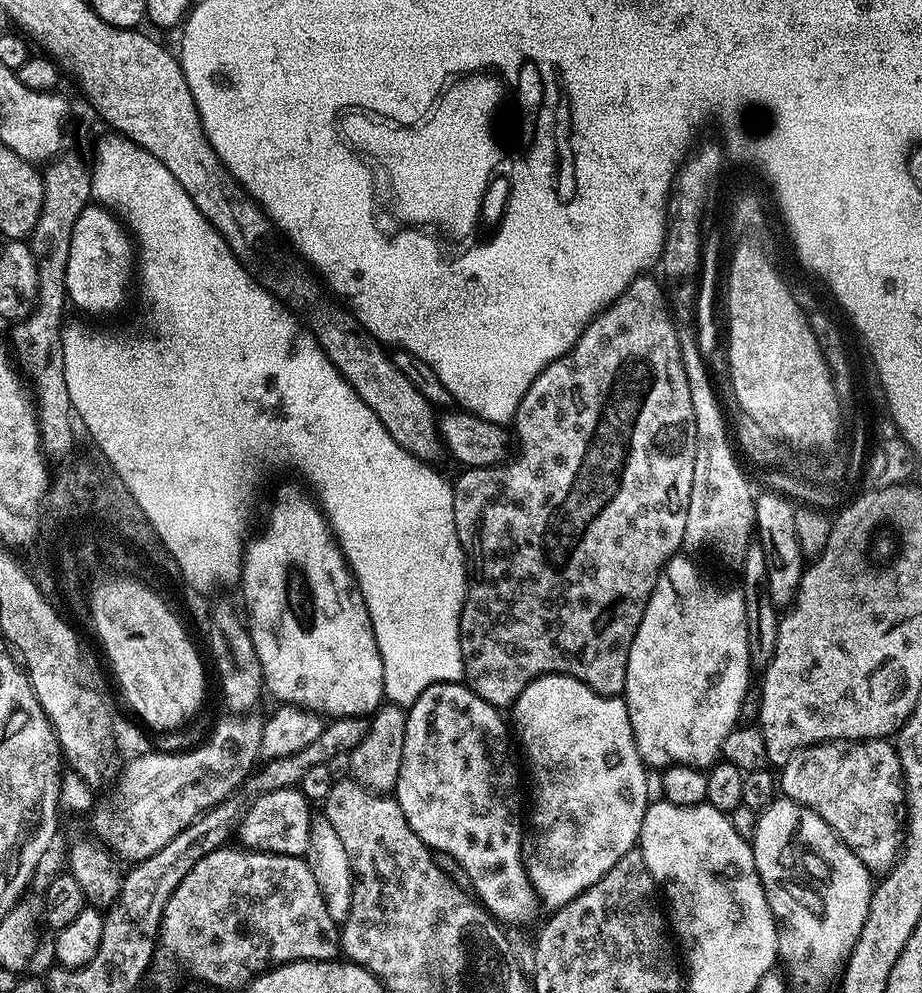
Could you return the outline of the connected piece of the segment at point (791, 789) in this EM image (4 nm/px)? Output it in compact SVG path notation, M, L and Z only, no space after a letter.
M869 738L863 742L834 740L797 748L778 772L778 788L787 799L818 814L835 830L840 840L873 873L892 867L902 847L902 809L905 807L900 759L887 739Z

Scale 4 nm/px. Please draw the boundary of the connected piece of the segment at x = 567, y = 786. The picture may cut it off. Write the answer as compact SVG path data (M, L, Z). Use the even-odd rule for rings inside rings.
M559 674L540 676L537 680L531 680L522 690L520 697L516 699L514 705L514 720L534 722L538 714L542 714L542 724L552 724L552 722L556 722L556 726L558 726L558 722L570 722L570 724L572 724L572 722L578 722L578 724L586 724L586 730L588 730L586 748L578 750L578 756L584 756L584 758L578 758L578 782L562 782L560 786L554 784L552 788L546 788L546 796L542 796L542 812L548 812L548 814L540 814L540 808L538 808L538 812L529 811L526 816L526 831L522 836L524 868L528 871L528 881L532 884L536 899L543 905L543 907L545 904L545 906L548 907L548 910L555 910L562 906L566 906L578 894L585 892L591 884L601 880L603 876L616 865L618 858L622 858L625 854L633 851L633 849L637 847L640 838L642 818L646 814L649 805L646 794L646 765L644 761L640 759L640 751L636 749L636 739L632 736L632 723L628 717L627 703L625 703L620 696L602 696L600 693L588 687L587 684L582 683L580 680L576 680L572 676L562 676Z

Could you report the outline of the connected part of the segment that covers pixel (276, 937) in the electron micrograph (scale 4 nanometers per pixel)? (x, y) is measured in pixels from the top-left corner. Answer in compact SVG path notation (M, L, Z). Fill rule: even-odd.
M256 852L256 974L295 960L335 960L342 952L340 933L338 921L330 918L330 910L326 910L326 902L318 890L318 882L314 882L312 865L307 859Z

